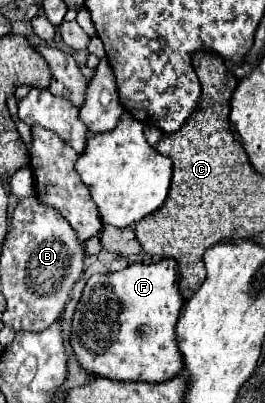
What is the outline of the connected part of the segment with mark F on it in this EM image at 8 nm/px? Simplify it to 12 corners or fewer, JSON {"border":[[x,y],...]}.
{"border":[[178,264],[88,278],[80,366],[118,382],[182,370]]}

